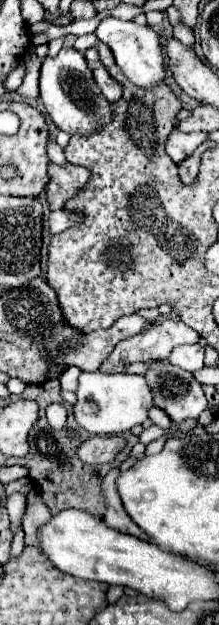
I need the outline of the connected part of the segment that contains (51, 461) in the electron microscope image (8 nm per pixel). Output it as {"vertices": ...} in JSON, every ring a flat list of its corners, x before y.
{"vertices":[[30,384,22,392,22,398,38,402,38,406,40,406,40,420,38,420,38,424,30,432,30,452,18,464,26,466,30,470,30,478,34,480,38,490,42,492,42,498,44,498,46,506,50,508,50,512,58,514,58,512,68,510,68,508,80,508,80,510,84,510,84,512,88,512,92,516,102,516,104,514,104,502,102,502,102,494,100,494,100,480,104,478,104,474,110,468,118,466,130,454,130,448,138,442,138,438,134,434,126,432,124,438,128,440,128,446,118,454,118,458,114,462,98,464,98,466,88,466,88,464,80,462,78,456,76,456,76,446,80,444,82,438,70,438,66,432,56,432,46,422,46,406,48,404,52,404,52,402,66,404,62,400,62,396,60,396,60,386,54,386,54,394,50,394,44,386]]}

